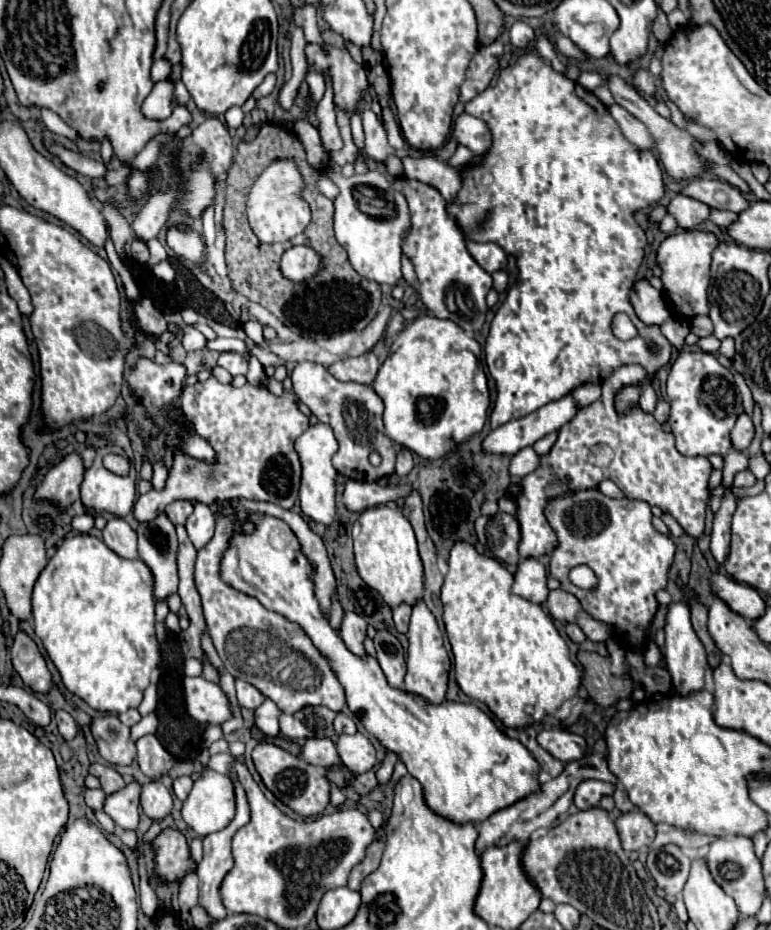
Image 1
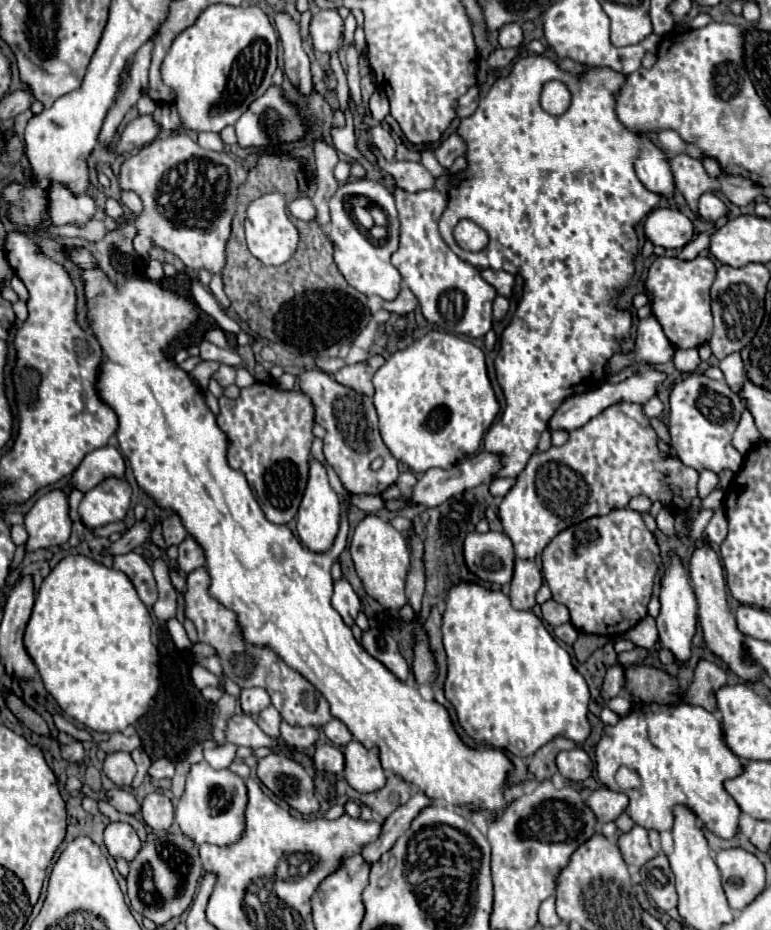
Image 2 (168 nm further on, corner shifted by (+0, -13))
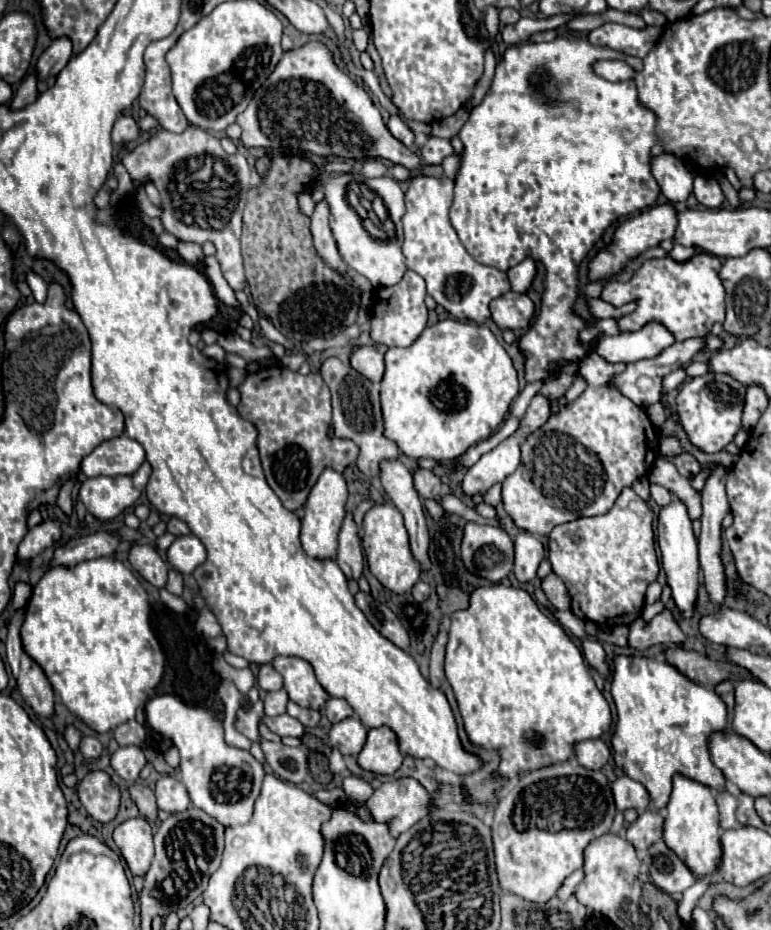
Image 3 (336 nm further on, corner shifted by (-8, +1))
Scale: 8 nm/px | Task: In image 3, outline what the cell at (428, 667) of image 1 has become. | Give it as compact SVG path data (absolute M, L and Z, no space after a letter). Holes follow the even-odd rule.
M382 460L380 464L380 482L394 502L394 506L402 512L406 530L410 534L410 546L416 556L416 560L426 570L430 566L428 560L428 530L426 530L426 518L424 508L420 502L418 492L414 490L412 472L400 462L400 460Z

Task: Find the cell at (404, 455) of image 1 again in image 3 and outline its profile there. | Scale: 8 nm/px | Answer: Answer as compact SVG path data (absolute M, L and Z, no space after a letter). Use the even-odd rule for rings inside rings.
M420 468L412 472L412 476L414 476L414 488L422 498L436 498L434 492L442 486L442 480L438 476L434 476L430 470L420 470Z

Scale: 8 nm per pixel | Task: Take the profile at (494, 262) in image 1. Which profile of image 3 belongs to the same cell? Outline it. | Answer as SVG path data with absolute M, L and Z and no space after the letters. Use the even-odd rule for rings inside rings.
M526 258L518 266L508 270L508 278L514 292L528 292L534 276L536 276L536 262L532 258Z

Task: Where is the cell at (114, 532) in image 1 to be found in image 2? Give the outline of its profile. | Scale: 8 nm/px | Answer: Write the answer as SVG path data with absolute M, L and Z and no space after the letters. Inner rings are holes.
M136 552L114 556L112 562L114 562L116 570L124 572L132 580L132 584L134 584L140 600L148 608L152 608L154 602L158 600L158 588L156 588L156 580L152 576L150 564L140 554L136 554Z

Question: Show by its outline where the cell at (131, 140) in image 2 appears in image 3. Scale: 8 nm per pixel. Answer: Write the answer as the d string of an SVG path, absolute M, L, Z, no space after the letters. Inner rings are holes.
M120 116L112 128L112 142L114 144L126 144L126 142L136 140L138 134L140 134L140 128L138 128L136 120L130 116Z

